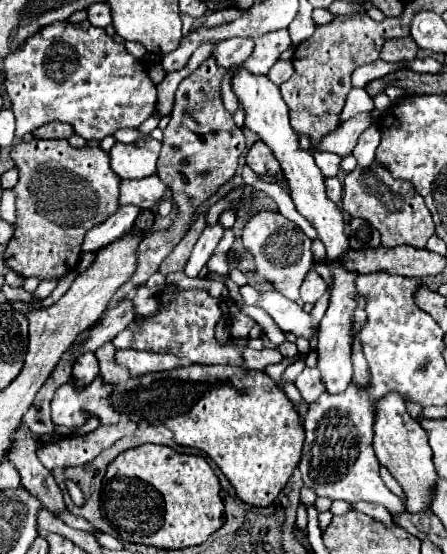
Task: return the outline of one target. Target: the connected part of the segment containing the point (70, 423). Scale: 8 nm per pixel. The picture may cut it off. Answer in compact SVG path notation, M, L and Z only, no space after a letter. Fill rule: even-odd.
M96 377L88 387L76 389L76 383L68 379L52 399L52 423L70 427L72 431L84 427L90 417L98 417L101 425L114 425L122 419L112 407L112 387L104 379Z

